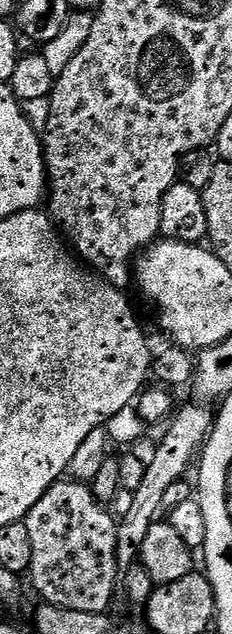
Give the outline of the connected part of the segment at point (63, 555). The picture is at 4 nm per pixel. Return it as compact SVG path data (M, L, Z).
M61 480L55 482L30 508L28 517L24 519L26 532L30 532L30 545L34 548L34 556L30 560L30 579L32 586L41 594L43 601L49 606L70 608L74 612L105 613L115 596L118 594L118 578L121 573L116 562L118 536L116 535L117 519L108 515L109 507L101 503L92 494L91 485L75 480Z

